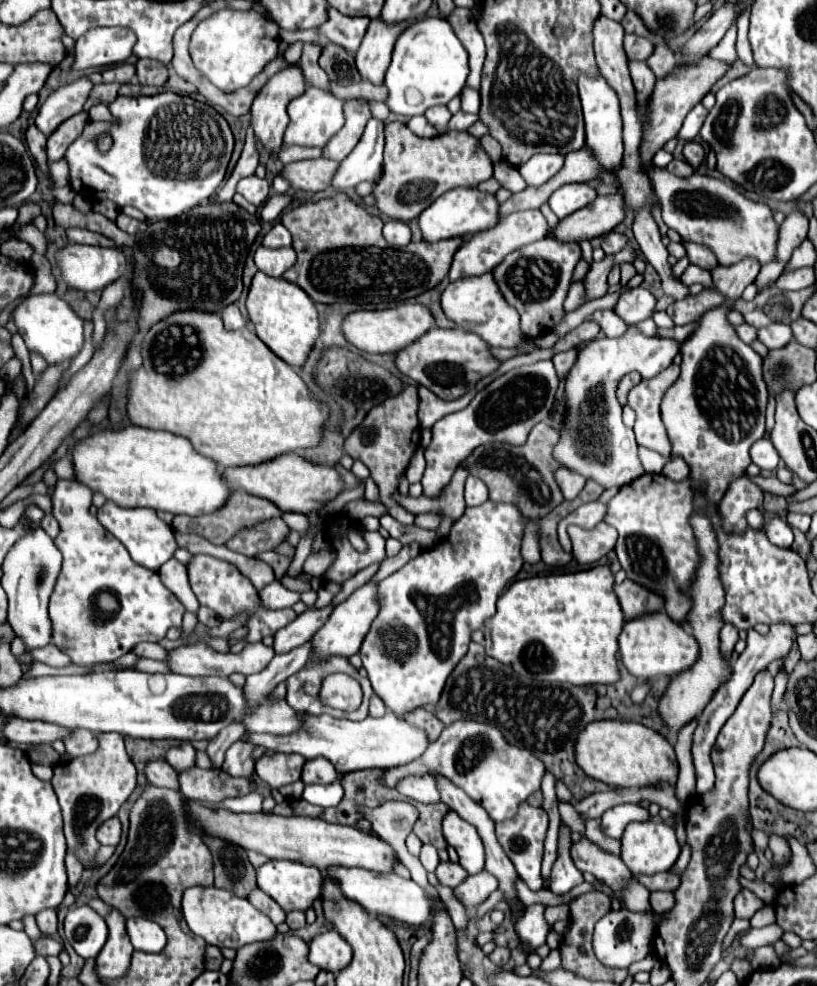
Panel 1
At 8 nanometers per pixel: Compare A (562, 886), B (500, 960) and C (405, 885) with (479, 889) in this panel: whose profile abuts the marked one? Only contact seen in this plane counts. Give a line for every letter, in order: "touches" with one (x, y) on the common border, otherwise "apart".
A: apart
B: apart
C: apart

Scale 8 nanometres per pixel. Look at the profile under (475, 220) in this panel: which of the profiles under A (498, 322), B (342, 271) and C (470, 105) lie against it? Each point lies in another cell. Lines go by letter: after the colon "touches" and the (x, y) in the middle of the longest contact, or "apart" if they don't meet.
A: apart
B: touches (443, 239)
C: apart

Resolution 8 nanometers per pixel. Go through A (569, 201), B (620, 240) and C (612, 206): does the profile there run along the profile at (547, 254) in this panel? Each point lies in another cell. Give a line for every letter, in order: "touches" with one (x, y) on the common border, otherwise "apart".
A: apart
B: apart
C: touches (560, 241)

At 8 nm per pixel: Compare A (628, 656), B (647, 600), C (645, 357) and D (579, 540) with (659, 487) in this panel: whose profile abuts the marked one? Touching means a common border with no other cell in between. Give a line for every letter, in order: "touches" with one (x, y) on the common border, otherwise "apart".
A: touches (671, 619)
B: touches (650, 590)
C: touches (633, 480)
D: touches (616, 532)

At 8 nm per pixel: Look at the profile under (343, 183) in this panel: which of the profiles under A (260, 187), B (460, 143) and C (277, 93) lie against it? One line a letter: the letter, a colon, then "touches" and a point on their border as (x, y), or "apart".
A: apart
B: touches (383, 154)
C: apart

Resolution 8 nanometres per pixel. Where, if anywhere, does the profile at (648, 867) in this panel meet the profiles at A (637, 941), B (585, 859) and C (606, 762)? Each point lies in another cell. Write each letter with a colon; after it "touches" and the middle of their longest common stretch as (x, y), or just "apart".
A: apart
B: touches (625, 865)
C: apart

